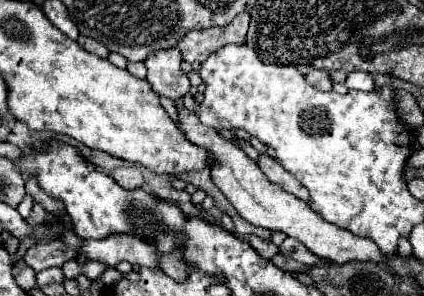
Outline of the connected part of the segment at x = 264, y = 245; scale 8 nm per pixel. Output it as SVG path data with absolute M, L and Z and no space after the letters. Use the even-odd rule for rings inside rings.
M248 237L248 243L258 251L260 257L264 259L270 259L274 253L278 253L278 247L272 243L272 241L264 241L260 237Z

